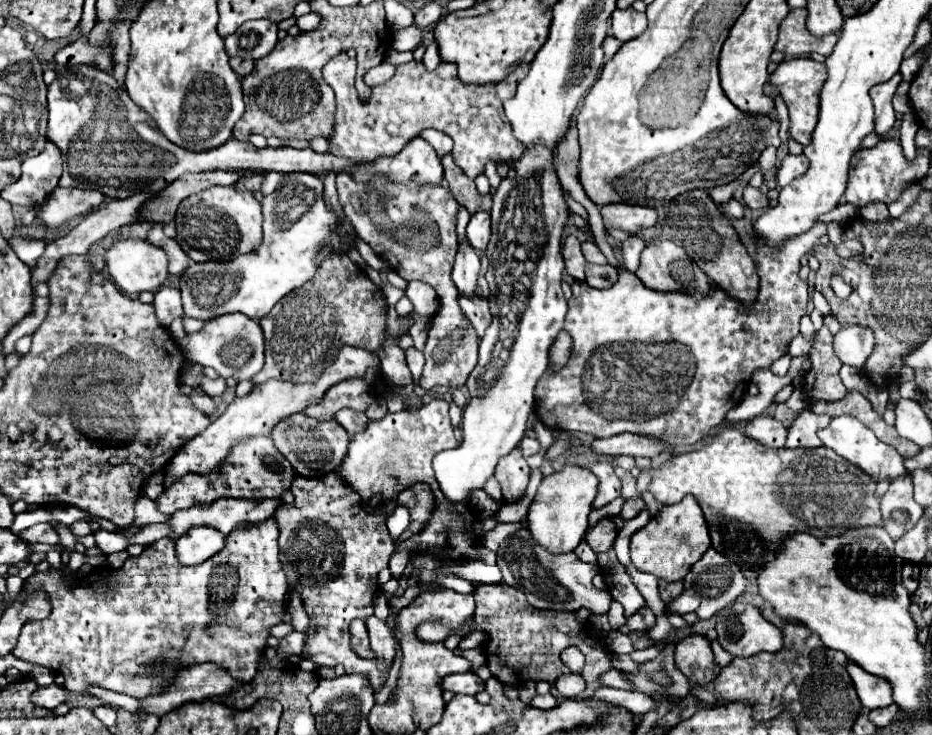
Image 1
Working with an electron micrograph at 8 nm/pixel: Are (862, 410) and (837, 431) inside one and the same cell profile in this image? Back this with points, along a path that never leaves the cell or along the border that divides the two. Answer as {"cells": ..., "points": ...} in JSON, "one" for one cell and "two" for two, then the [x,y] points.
{"cells":"two","points":[[832,418],[841,415],[850,415],[857,418],[873,431],[877,439],[884,441],[887,445],[896,447],[898,452],[905,457]]}

